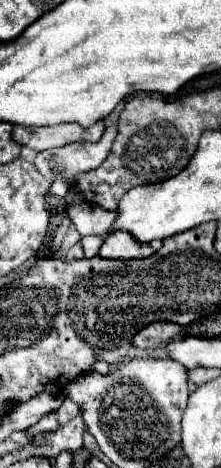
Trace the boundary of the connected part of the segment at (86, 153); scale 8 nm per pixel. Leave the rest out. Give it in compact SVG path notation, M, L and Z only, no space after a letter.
M108 126L100 142L96 144L76 142L76 144L66 144L62 148L44 150L36 156L34 164L42 176L50 180L70 182L74 176L98 168L110 154L114 138L116 138L116 126Z

